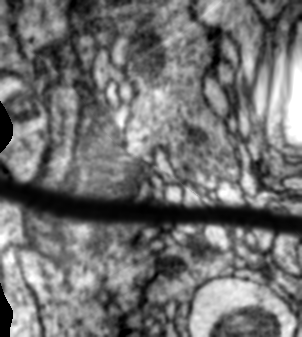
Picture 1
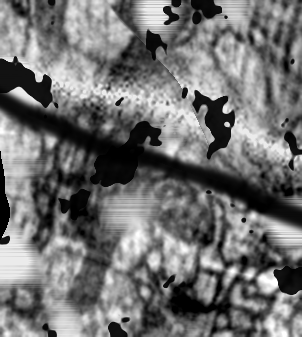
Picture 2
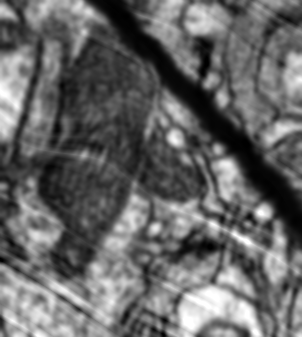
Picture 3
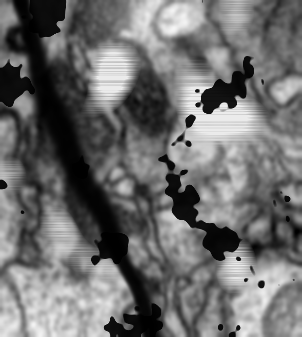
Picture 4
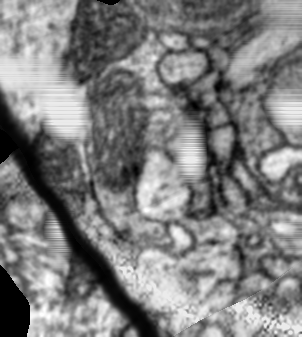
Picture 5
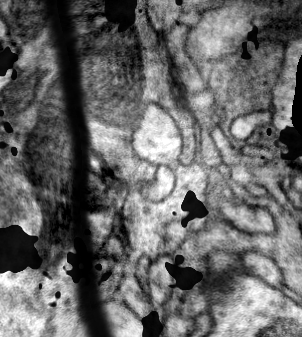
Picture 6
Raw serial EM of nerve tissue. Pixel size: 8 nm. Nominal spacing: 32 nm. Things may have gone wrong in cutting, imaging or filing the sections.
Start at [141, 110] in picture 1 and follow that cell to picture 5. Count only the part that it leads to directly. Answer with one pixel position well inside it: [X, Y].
[127, 110]

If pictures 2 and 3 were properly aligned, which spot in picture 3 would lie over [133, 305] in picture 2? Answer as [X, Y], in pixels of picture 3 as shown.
[128, 273]

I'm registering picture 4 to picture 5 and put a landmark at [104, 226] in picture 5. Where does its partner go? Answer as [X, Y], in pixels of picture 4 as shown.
[125, 180]

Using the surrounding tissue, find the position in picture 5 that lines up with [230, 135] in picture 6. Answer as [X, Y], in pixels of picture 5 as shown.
[260, 174]

